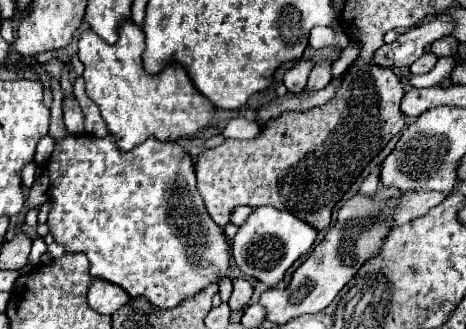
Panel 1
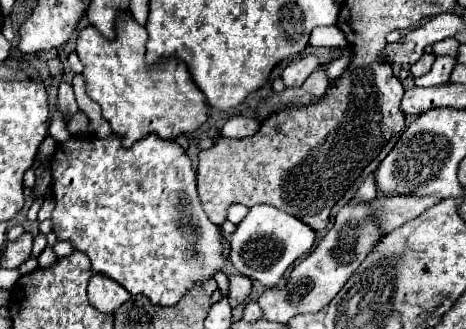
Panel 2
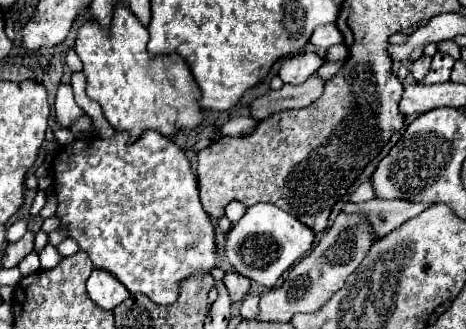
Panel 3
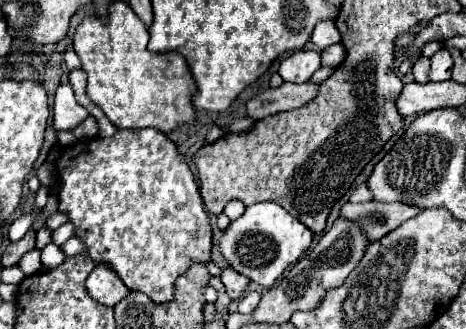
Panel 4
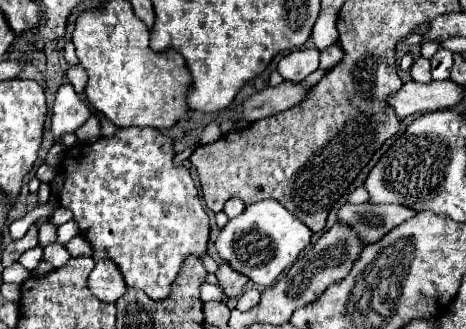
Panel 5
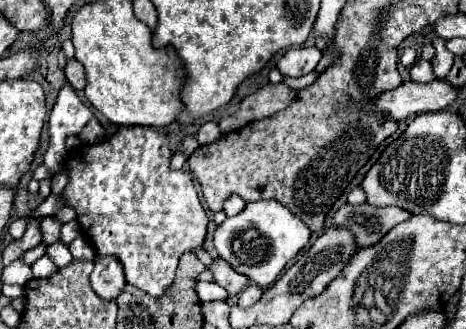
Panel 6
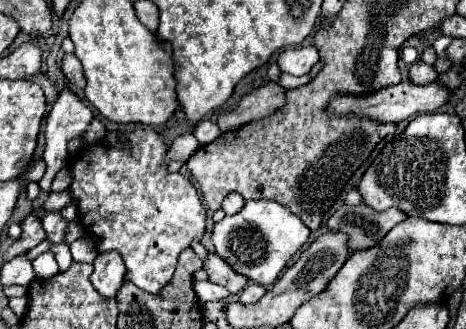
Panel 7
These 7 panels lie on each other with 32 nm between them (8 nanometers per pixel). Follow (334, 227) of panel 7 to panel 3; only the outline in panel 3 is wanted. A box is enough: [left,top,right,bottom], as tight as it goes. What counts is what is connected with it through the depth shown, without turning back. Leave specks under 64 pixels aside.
[344,200,428,238]

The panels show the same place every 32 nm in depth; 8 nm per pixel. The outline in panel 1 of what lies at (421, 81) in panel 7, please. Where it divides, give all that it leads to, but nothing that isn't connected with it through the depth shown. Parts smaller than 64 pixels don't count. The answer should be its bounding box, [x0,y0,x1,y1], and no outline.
[410,52,438,76]

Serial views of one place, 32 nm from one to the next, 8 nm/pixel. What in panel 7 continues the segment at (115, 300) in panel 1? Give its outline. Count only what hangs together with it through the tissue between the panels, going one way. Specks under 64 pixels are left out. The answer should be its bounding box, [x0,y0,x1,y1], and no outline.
[90,252,124,298]

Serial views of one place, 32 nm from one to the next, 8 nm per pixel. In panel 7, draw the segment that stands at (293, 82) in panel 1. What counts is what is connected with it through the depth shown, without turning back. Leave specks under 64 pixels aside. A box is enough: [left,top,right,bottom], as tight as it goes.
[278,46,320,76]

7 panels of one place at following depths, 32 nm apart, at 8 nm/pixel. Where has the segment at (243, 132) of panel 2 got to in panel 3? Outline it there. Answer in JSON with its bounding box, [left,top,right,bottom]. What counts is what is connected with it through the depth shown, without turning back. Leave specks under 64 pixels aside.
[222,116,258,136]

